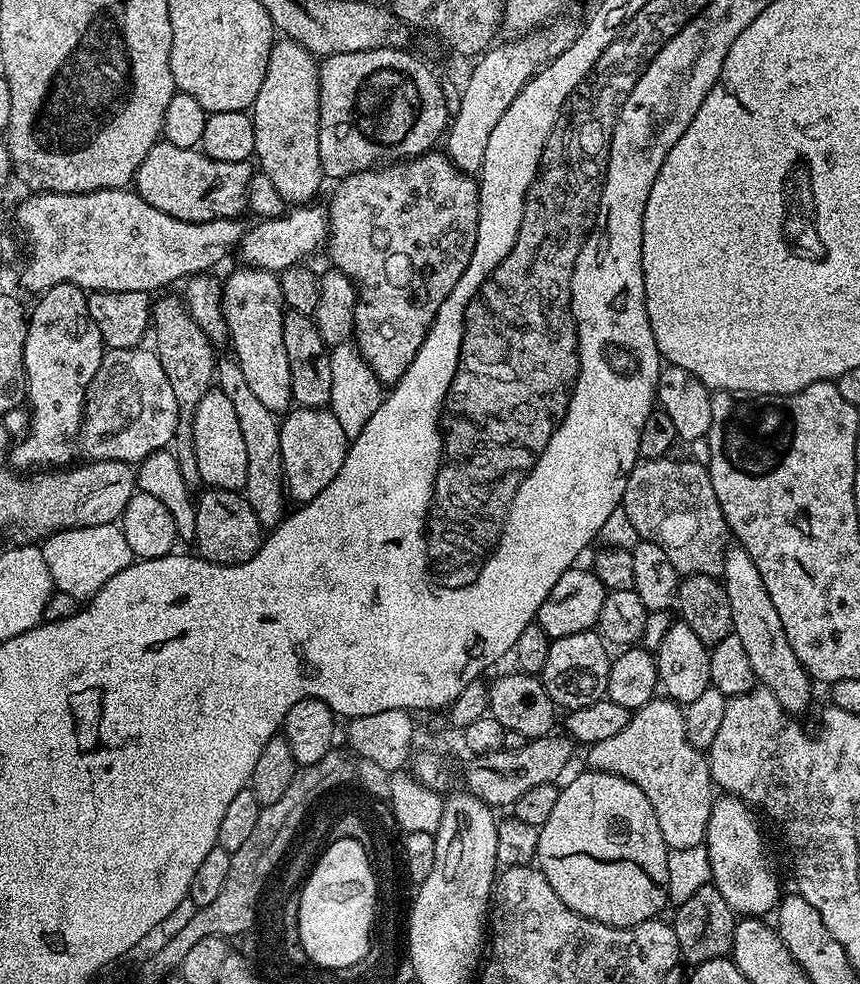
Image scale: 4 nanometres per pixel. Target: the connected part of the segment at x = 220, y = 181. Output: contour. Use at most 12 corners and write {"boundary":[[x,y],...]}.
{"boundary":[[158,142],[134,191],[186,222],[239,217],[253,165]]}

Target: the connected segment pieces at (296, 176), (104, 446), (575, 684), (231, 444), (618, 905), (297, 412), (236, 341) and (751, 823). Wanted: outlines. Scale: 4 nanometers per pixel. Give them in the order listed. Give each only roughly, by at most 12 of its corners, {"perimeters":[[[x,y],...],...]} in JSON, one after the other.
{"perimeters":[[[280,38],[250,115],[259,171],[307,206],[318,158],[320,65]],[[108,348],[84,396],[89,461],[171,445],[180,407],[155,351]],[[596,630],[552,640],[542,679],[557,709],[605,699]],[[210,390],[192,414],[209,488],[240,492],[246,441],[230,398]],[[583,771],[535,863],[594,922],[657,919],[670,849],[634,782]],[[328,408],[279,421],[284,486],[309,504],[342,470],[350,438]],[[279,275],[222,284],[234,358],[266,410],[293,407]],[[713,799],[703,843],[712,884],[744,918],[782,899],[757,813]]]}

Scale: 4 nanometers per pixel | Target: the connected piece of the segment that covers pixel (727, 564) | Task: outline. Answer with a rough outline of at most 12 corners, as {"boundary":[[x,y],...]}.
{"boundary":[[744,548],[725,552],[732,631],[785,712],[814,681]]}

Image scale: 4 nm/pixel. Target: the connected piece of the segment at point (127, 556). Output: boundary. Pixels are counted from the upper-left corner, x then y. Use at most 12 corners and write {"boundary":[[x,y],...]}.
{"boundary":[[119,523],[54,532],[53,589],[91,600],[134,563]]}

